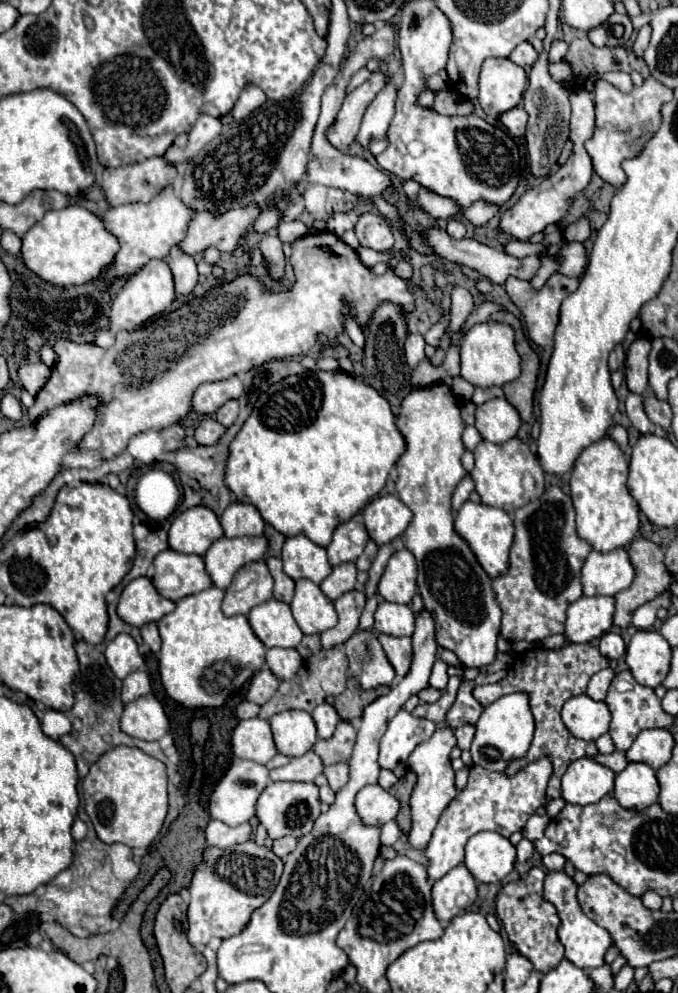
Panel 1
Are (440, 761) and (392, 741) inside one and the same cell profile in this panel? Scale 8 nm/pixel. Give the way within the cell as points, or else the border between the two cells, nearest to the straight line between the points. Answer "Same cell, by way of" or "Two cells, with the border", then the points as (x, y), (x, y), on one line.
Two cells, with the border (406, 762), (410, 753), (420, 743), (432, 737), (438, 725)

